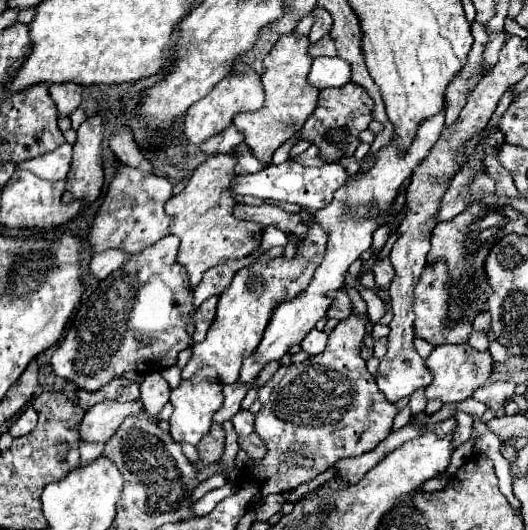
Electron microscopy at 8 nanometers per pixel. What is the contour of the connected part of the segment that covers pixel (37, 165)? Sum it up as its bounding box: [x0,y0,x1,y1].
[19,142,73,180]

